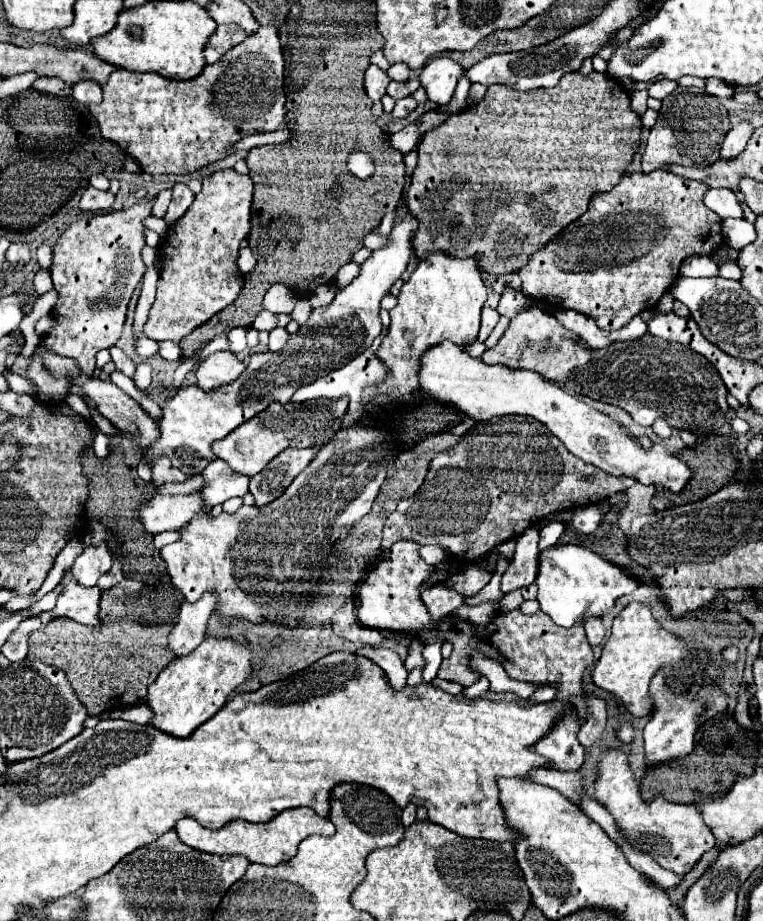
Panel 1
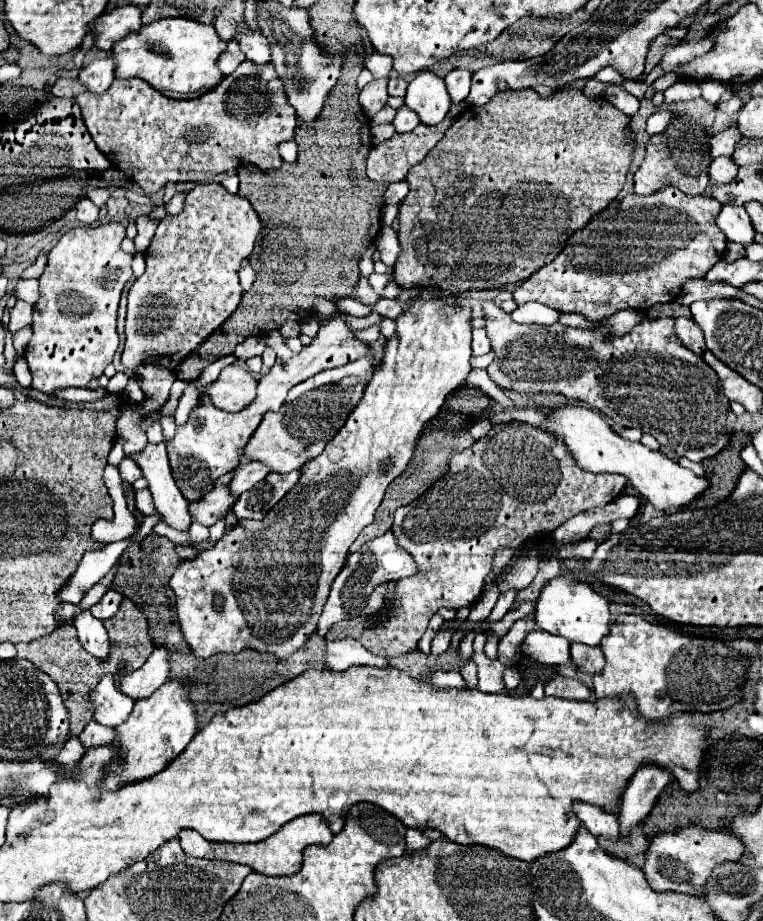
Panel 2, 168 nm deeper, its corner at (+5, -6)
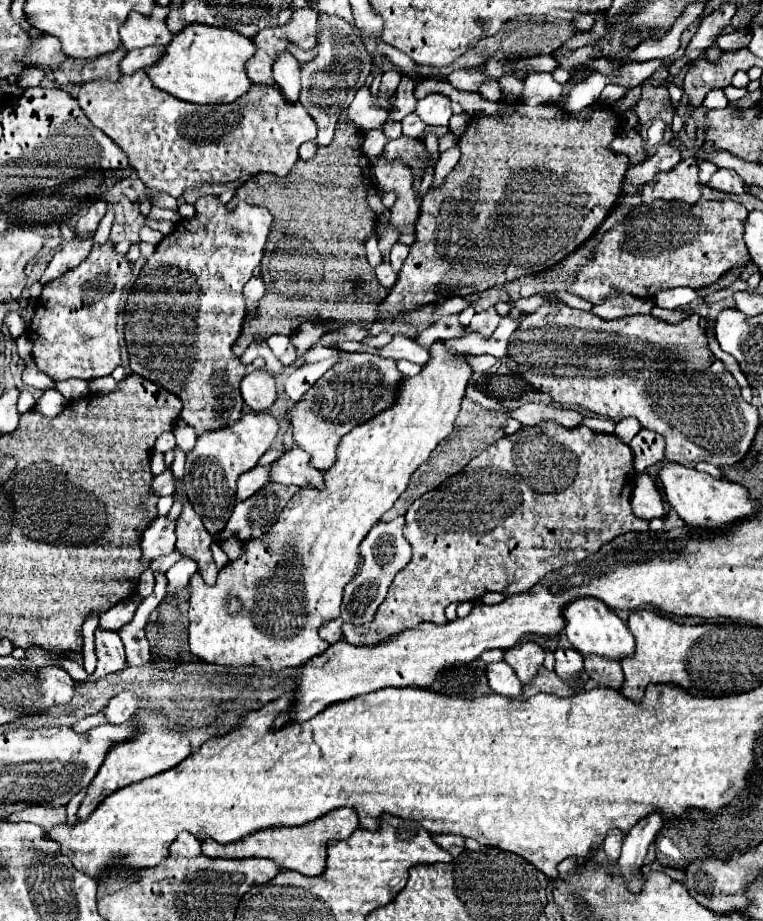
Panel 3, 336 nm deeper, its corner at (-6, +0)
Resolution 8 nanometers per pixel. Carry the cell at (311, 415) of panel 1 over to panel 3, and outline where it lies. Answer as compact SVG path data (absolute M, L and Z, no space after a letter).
M347 353L305 393L299 403L295 403L289 415L295 445L311 453L311 465L327 471L337 461L337 445L347 431L355 429L355 425L367 423L381 411L395 405L401 381L403 375L399 373L395 359L381 359L367 353Z

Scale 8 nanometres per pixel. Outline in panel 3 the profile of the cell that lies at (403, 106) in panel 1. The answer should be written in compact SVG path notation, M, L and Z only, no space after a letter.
M415 113L407 115L401 121L401 125L403 125L403 135L407 135L407 137L421 137L425 127L427 127L427 125L423 125L423 121L419 121L419 117Z

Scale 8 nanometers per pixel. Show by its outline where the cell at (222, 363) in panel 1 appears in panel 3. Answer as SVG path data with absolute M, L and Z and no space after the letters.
M255 369L253 373L245 375L241 381L241 393L245 403L261 413L269 411L271 405L277 401L277 387L275 387L275 377L269 371Z

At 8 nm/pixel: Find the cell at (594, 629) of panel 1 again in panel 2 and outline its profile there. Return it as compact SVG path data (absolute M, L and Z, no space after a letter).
M572 643L570 653L572 653L572 661L580 669L588 671L590 675L600 673L602 667L604 667L604 655L602 655L600 647L588 647L584 643Z

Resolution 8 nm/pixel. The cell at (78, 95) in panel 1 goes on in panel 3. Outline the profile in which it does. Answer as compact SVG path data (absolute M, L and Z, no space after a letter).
M143 47L143 49L133 49L127 53L127 57L121 61L121 71L123 75L131 75L139 69L147 69L155 65L163 57L165 49L163 47Z

